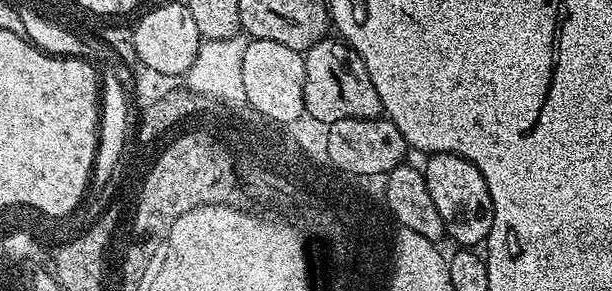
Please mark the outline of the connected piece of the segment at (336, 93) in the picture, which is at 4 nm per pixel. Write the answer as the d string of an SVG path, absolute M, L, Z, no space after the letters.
M326 36L307 50L304 54L304 63L306 64L304 108L307 117L313 118L313 123L381 117L384 105L378 96L378 88L374 88L374 80L370 80L370 72L366 72L362 56L358 56L358 52L347 42Z

